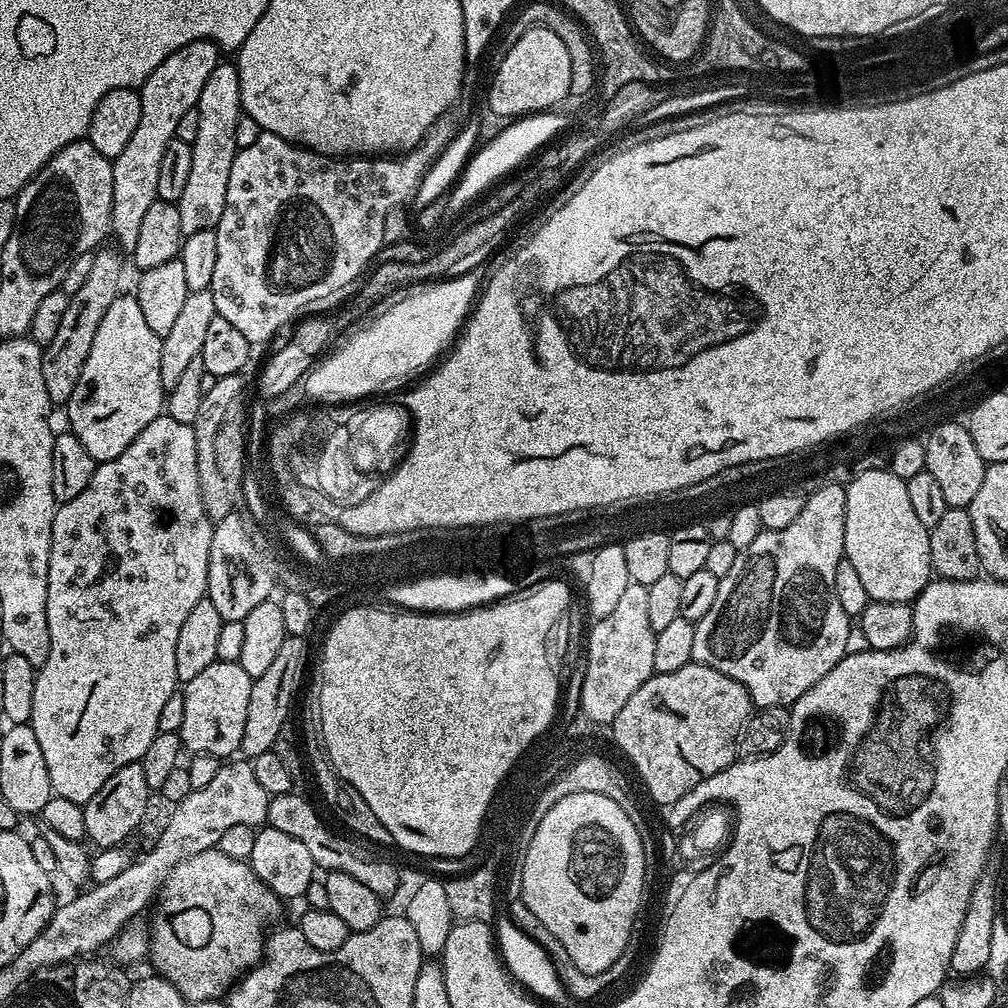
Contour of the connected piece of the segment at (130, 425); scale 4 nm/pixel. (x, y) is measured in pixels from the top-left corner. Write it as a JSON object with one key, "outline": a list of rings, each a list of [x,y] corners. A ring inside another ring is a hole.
{"outline":[[[135,295],[116,296],[98,326],[90,354],[86,354],[86,366],[78,374],[78,386],[66,405],[67,427],[96,461],[118,458],[165,411],[161,358],[162,338],[150,330]]]}

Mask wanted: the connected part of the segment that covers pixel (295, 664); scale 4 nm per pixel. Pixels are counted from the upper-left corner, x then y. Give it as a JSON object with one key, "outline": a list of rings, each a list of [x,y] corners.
{"outline":[[[288,636],[285,638],[282,642],[282,650],[278,650],[278,658],[274,658],[270,670],[266,670],[266,674],[253,679],[250,692],[250,710],[246,712],[246,730],[242,732],[242,742],[239,746],[239,751],[241,753],[245,752],[245,757],[251,758],[258,754],[273,751],[275,740],[282,734],[283,728],[290,724],[288,715],[292,712],[292,703],[295,702],[296,695],[300,692],[300,683],[306,680],[305,663],[306,658],[310,655],[310,644],[308,648],[308,642],[303,636]]]}

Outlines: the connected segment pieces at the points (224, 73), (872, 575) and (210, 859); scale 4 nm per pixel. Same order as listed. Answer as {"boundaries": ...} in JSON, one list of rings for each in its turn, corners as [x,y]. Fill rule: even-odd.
{"boundaries":[[[[235,63],[217,64],[210,78],[206,78],[206,86],[202,86],[202,94],[194,111],[198,114],[198,138],[194,138],[191,145],[194,163],[190,168],[186,190],[178,202],[185,234],[207,228],[215,229],[216,223],[222,218],[222,210],[226,210],[226,188],[230,186],[230,168],[234,166],[238,151],[236,131],[242,115],[240,74]]],[[[872,467],[857,472],[844,489],[843,559],[854,566],[869,601],[908,604],[923,590],[932,572],[928,558],[929,529],[924,528],[910,510],[905,481],[887,467]]],[[[219,847],[206,850],[202,854],[194,854],[184,859],[181,864],[175,864],[160,885],[158,896],[164,901],[160,904],[160,913],[156,916],[156,925],[153,926],[152,932],[150,928],[148,942],[150,961],[152,960],[153,966],[156,967],[153,969],[165,980],[170,981],[184,995],[185,1001],[193,1005],[203,1000],[223,997],[248,969],[260,963],[266,943],[264,927],[267,926],[271,916],[279,914],[282,907],[280,897],[273,894],[256,877],[251,864],[222,854]],[[200,919],[208,923],[208,944],[203,944],[200,940],[191,944],[184,937],[184,931],[187,930],[188,924]]]]}

